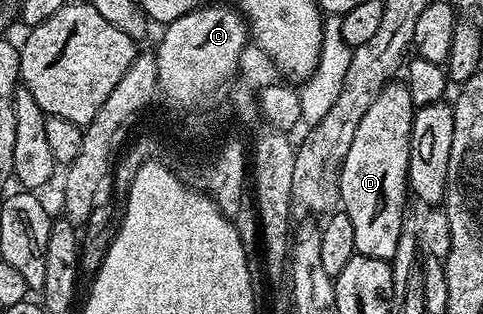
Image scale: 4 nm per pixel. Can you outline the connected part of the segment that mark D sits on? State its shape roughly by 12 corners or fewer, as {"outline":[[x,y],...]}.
{"outline":[[384,86],[341,165],[357,253],[395,256],[414,113]]}

